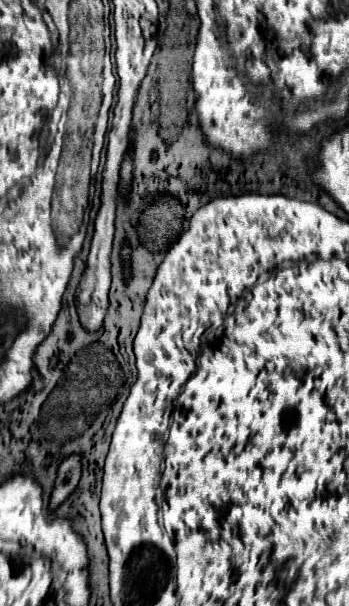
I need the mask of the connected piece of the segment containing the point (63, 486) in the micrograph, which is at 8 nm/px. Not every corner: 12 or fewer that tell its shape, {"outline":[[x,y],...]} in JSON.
{"outline":[[80,457],[64,459],[58,469],[50,509],[76,489]]}

